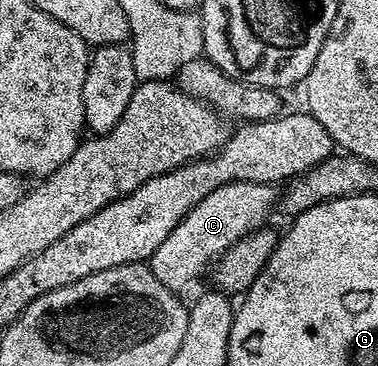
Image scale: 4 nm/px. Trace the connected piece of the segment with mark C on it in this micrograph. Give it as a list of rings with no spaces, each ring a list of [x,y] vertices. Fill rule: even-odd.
[[[229,183],[220,185],[204,201],[200,201],[179,221],[176,229],[164,237],[160,249],[150,256],[150,272],[169,291],[181,292],[181,287],[189,285],[193,279],[207,274],[208,268],[230,248],[251,231],[257,231],[267,222],[270,210],[276,207],[276,191],[268,183]],[[207,266],[207,267],[206,267]]]

